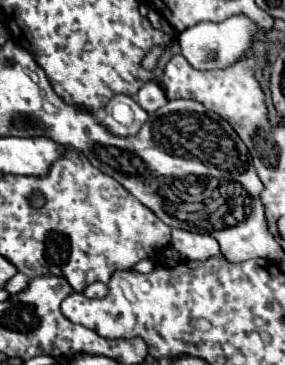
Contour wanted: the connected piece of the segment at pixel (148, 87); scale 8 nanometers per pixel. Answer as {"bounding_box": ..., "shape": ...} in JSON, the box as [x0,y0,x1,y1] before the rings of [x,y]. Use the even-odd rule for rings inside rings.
{"bounding_box":[137,80,167,114],"shape":[[[151,80],[137,92],[137,102],[139,102],[141,108],[145,108],[151,114],[157,108],[165,106],[167,98],[165,98],[165,92],[161,90],[161,86],[157,84],[157,80]]]}

